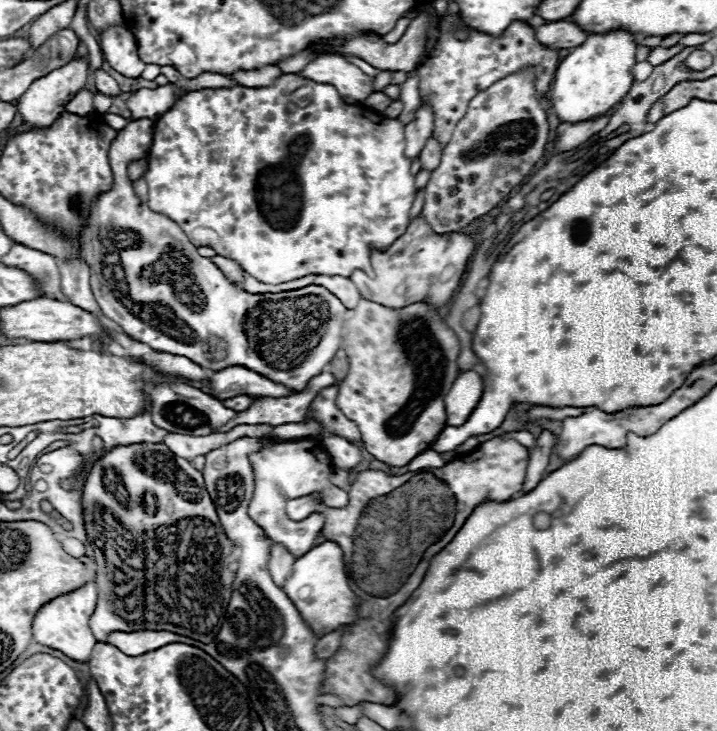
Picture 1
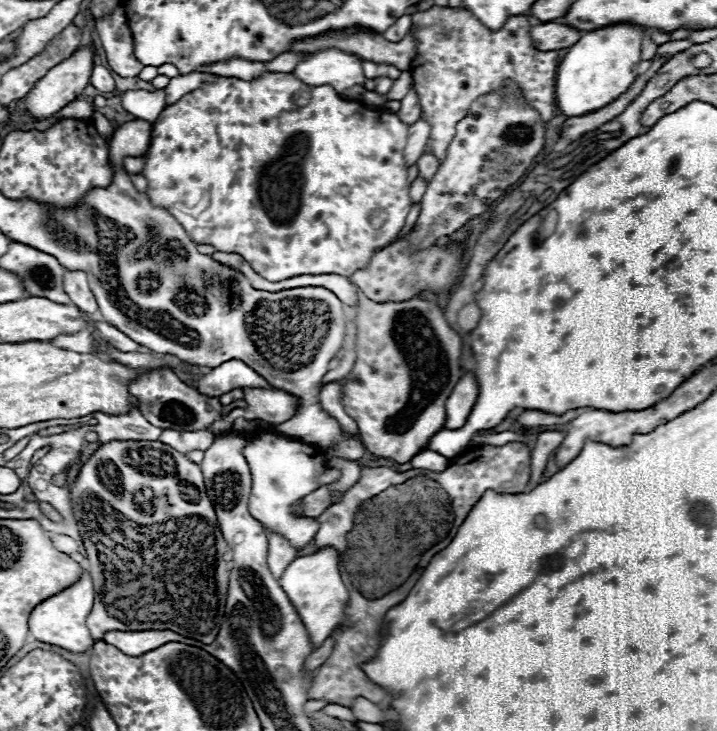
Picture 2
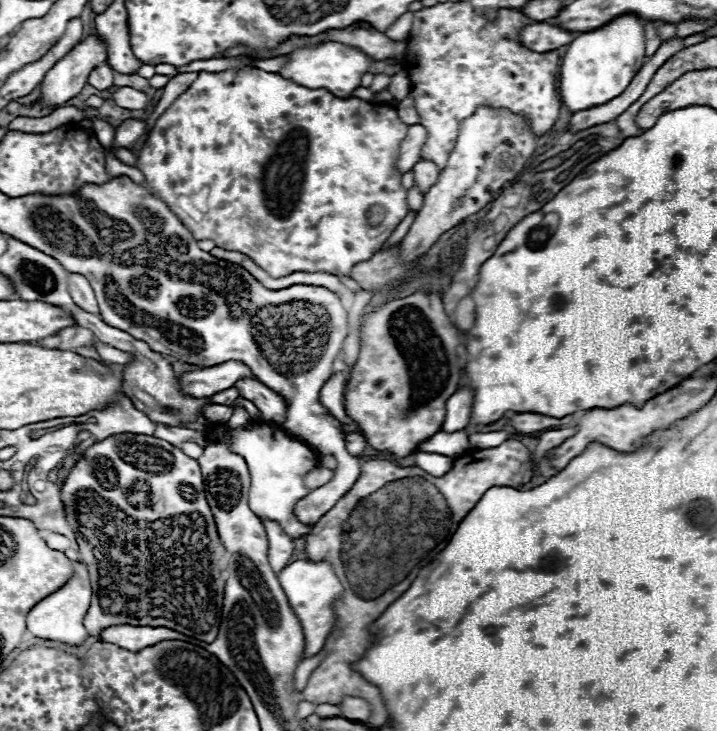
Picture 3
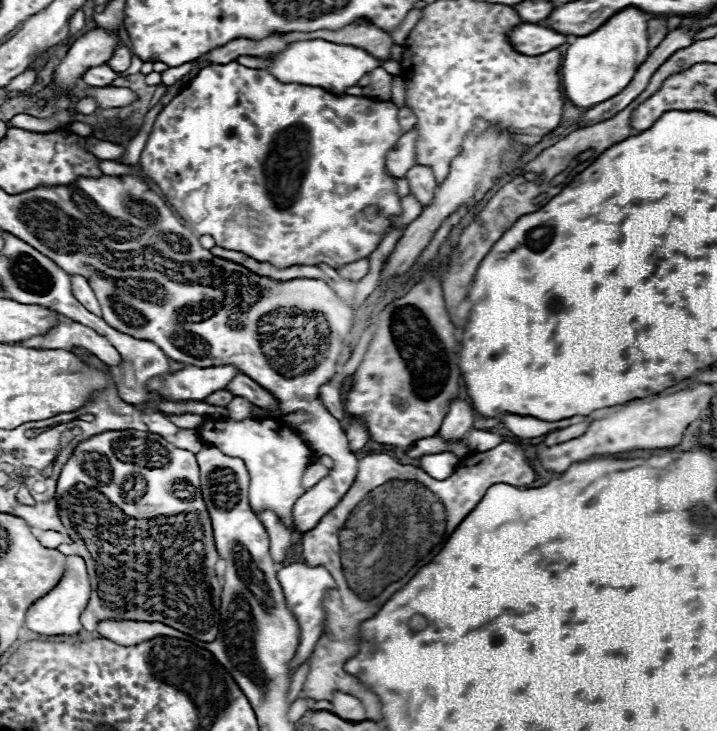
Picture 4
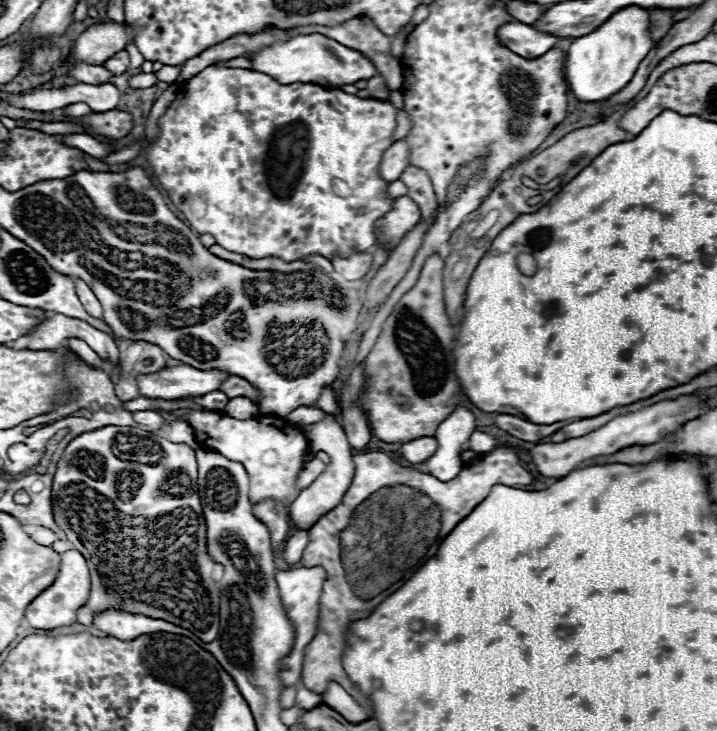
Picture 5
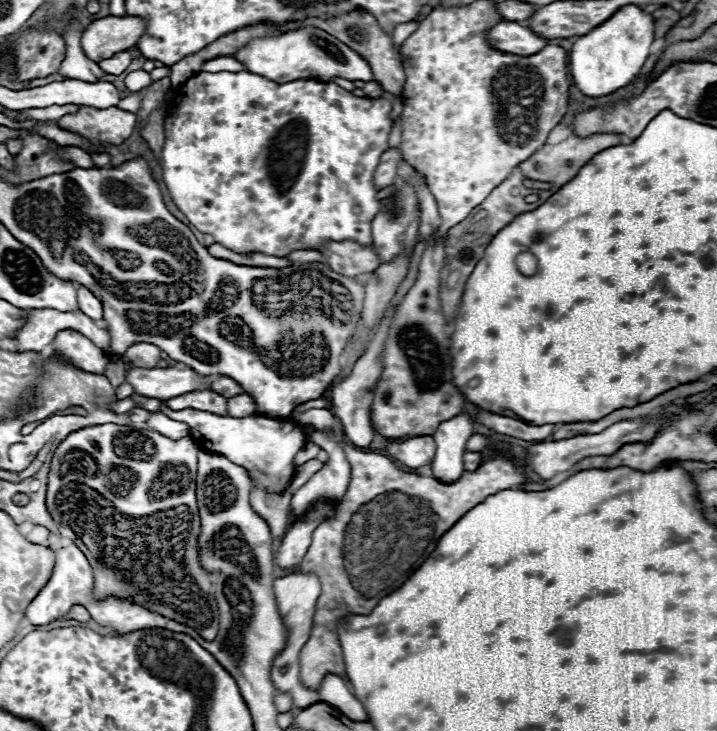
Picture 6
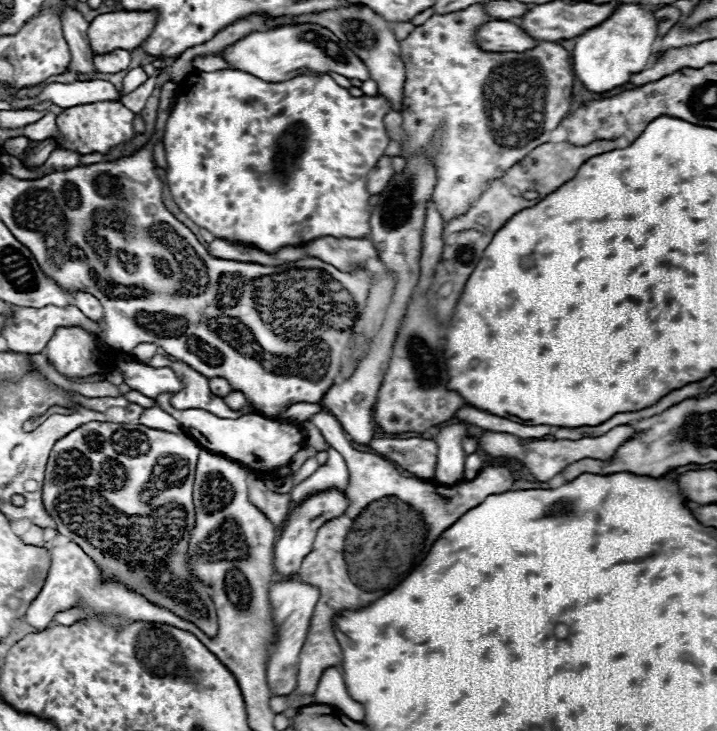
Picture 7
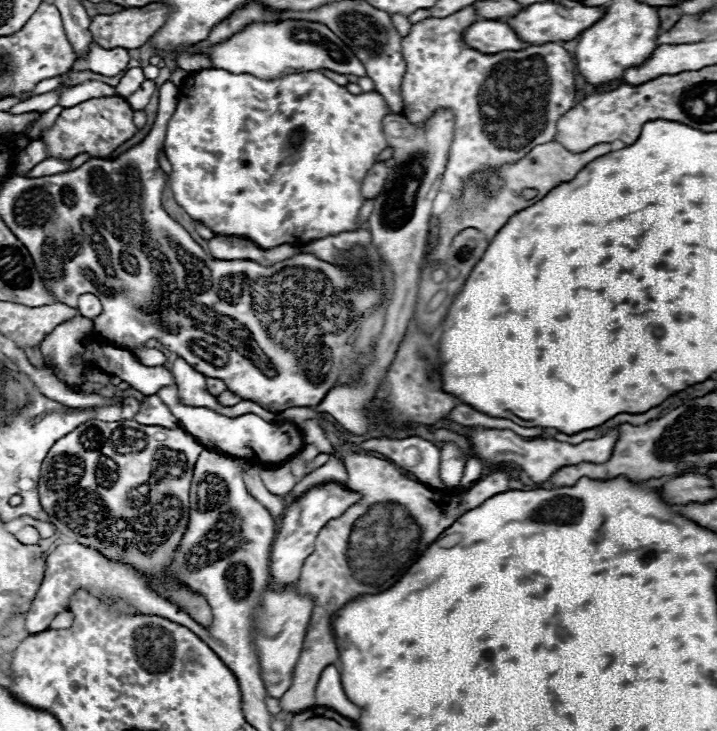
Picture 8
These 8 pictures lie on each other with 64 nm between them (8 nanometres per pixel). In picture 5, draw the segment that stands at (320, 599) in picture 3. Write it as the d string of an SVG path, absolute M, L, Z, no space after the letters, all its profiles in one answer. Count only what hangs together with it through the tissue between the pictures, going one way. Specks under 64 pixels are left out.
M314 566L314 568L292 568L292 570L282 570L276 574L276 582L280 588L280 596L282 596L282 604L288 612L288 618L292 620L294 628L296 628L296 640L294 640L294 648L290 652L288 658L282 660L284 668L280 672L280 678L286 686L298 686L298 694L296 694L296 704L306 708L314 708L314 704L322 704L322 698L310 690L306 690L300 682L300 672L302 672L302 660L306 654L306 644L310 644L310 640L314 638L314 632L318 628L318 604L320 604L320 594L322 594L322 584L326 580L326 570L322 566Z

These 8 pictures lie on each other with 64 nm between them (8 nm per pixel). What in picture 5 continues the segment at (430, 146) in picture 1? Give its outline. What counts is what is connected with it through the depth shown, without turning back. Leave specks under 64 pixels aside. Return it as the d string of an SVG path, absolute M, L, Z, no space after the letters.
M408 166L402 172L400 180L408 186L408 196L414 202L418 202L422 218L430 218L436 212L436 208L438 208L438 200L434 196L434 188L432 188L430 176L426 172L422 172L420 168Z

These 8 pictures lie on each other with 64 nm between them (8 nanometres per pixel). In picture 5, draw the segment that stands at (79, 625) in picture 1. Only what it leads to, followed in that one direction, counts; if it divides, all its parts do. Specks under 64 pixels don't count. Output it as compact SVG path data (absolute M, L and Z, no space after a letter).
M68 550L68 552L60 554L60 558L62 558L62 564L60 564L58 578L54 580L54 584L50 588L46 588L38 598L34 598L26 610L26 620L30 622L32 628L54 630L54 628L62 628L62 626L72 626L72 624L76 624L76 610L82 608L88 600L90 574L88 574L84 556L76 550Z

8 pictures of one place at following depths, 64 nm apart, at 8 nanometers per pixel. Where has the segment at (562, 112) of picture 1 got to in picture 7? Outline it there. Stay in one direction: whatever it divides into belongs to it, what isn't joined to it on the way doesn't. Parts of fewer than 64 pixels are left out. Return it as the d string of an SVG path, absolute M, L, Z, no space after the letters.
M626 2L620 4L608 20L578 36L572 52L572 62L574 74L584 84L584 88L602 94L612 88L624 86L632 74L642 72L652 54L650 48L652 42L656 40L656 24L658 22L652 12L642 10L638 4Z

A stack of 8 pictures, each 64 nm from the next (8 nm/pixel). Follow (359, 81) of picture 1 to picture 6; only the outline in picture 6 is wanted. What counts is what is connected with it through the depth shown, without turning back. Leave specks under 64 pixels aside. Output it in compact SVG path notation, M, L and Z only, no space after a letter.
M304 28L286 32L282 36L268 36L260 40L252 40L248 46L244 46L236 56L246 68L254 74L260 74L268 80L274 80L278 84L290 82L290 80L322 80L330 82L334 78L346 78L350 82L356 80L372 80L370 64L354 50L350 50L346 44L336 40L334 36L326 34L320 28Z

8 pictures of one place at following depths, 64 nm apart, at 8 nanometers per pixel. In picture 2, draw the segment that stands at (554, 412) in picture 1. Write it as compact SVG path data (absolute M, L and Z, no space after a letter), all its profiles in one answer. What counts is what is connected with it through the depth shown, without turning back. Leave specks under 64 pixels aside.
M576 408L576 410L568 410L564 414L550 414L550 412L542 412L542 410L524 410L518 416L518 422L524 428L534 428L534 426L550 426L550 424L566 424L570 420L574 420L576 416L580 416L584 410Z

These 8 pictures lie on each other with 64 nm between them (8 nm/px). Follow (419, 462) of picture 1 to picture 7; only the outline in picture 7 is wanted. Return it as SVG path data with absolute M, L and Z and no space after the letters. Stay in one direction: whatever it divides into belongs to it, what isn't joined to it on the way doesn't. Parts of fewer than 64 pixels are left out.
M460 420L442 426L436 434L438 444L438 462L434 478L440 484L458 484L464 478L464 458L466 452L462 450L462 440L468 436L468 426Z

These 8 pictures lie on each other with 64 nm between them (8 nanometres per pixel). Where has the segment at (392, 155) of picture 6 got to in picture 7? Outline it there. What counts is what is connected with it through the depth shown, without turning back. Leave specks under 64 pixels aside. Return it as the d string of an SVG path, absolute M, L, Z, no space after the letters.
M382 156L376 164L376 168L368 174L368 190L372 194L378 194L386 188L386 184L390 182L390 178L394 176L394 168L392 168L392 156Z

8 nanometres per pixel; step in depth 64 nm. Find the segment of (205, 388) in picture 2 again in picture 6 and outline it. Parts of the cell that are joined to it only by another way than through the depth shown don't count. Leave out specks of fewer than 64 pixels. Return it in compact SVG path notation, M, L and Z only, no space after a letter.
M134 368L128 370L126 380L140 396L168 400L182 396L182 392L194 392L194 388L210 388L214 378L202 376L192 368Z

